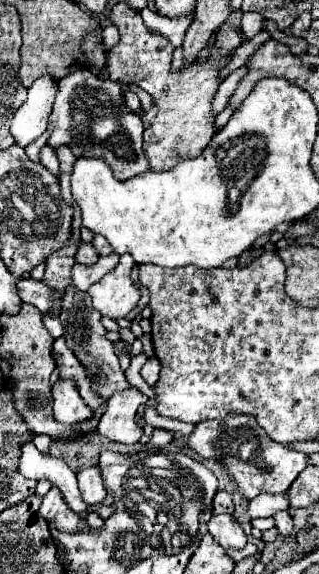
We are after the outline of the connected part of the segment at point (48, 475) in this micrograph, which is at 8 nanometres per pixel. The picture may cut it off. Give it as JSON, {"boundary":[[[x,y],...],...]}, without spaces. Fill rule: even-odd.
{"boundary":[[[29,441],[21,443],[19,473],[25,479],[33,479],[33,481],[47,479],[47,481],[51,481],[55,487],[61,489],[63,499],[67,499],[67,505],[75,513],[83,513],[87,509],[87,503],[81,499],[81,493],[77,489],[77,477],[69,469],[69,465],[63,459],[59,459],[59,457],[41,453],[35,447],[33,441],[31,443]]]}

